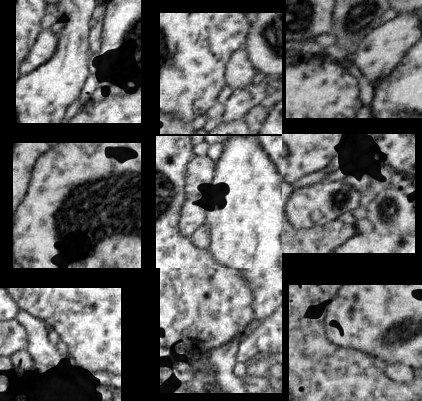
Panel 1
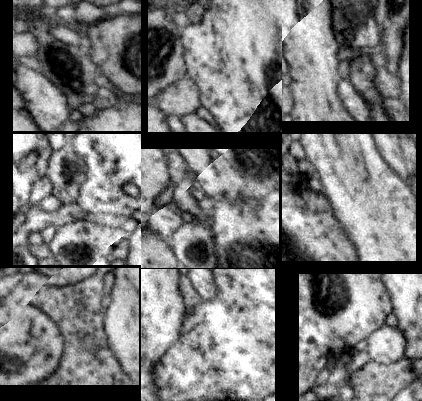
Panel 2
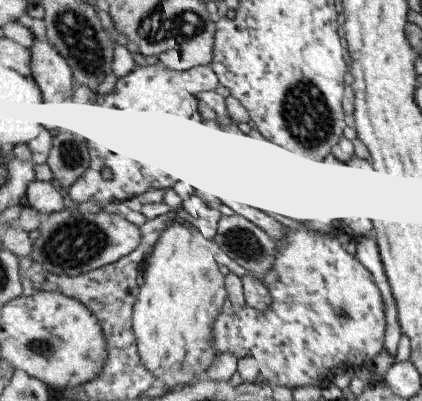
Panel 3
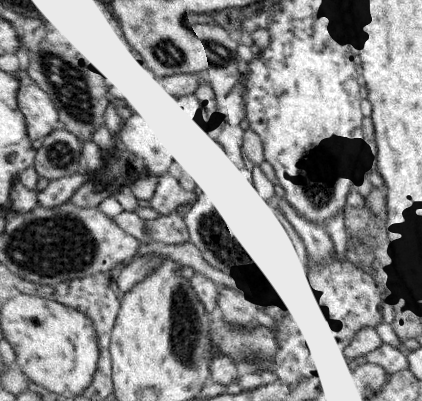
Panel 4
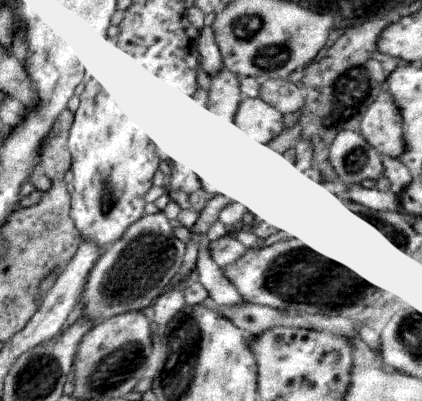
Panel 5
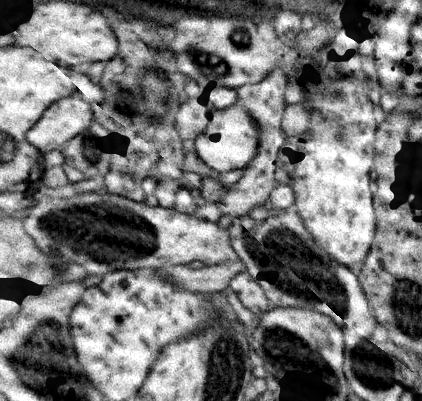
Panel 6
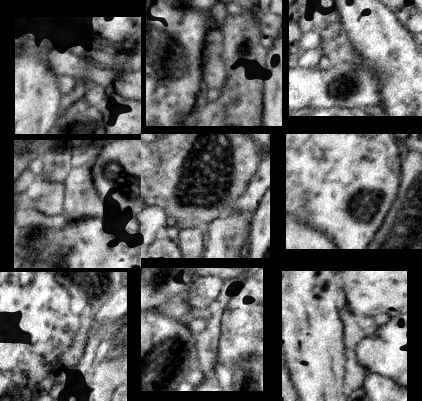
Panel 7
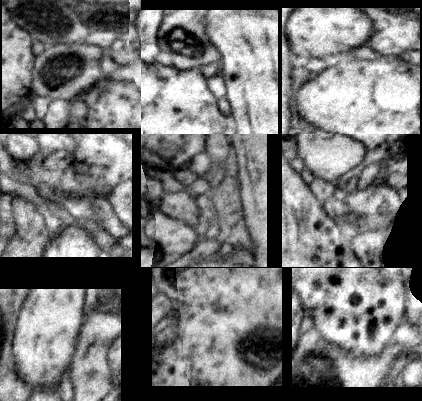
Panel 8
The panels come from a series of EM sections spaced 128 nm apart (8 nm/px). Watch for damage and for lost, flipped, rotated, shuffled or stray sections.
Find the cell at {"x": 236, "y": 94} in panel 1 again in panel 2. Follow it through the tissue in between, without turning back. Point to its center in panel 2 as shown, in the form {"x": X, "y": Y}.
{"x": 197, "y": 157}

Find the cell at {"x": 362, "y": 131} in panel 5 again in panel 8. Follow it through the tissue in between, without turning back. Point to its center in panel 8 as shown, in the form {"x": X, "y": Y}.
{"x": 326, "y": 153}

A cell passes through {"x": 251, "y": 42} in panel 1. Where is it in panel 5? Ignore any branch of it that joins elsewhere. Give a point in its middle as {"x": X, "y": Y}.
{"x": 260, "y": 39}

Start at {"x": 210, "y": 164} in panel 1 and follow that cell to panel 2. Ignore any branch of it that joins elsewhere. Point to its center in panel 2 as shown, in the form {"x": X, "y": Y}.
{"x": 193, "y": 244}

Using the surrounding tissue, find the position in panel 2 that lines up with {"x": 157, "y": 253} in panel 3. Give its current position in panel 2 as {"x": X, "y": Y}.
{"x": 129, "y": 275}

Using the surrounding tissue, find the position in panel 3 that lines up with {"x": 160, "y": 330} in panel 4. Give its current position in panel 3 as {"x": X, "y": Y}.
{"x": 193, "y": 312}

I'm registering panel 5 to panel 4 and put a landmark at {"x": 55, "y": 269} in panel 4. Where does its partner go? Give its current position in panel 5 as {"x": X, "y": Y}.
{"x": 317, "y": 297}

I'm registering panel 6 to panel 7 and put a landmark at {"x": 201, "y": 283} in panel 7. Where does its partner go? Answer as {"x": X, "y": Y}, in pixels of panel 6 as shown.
{"x": 251, "y": 287}

